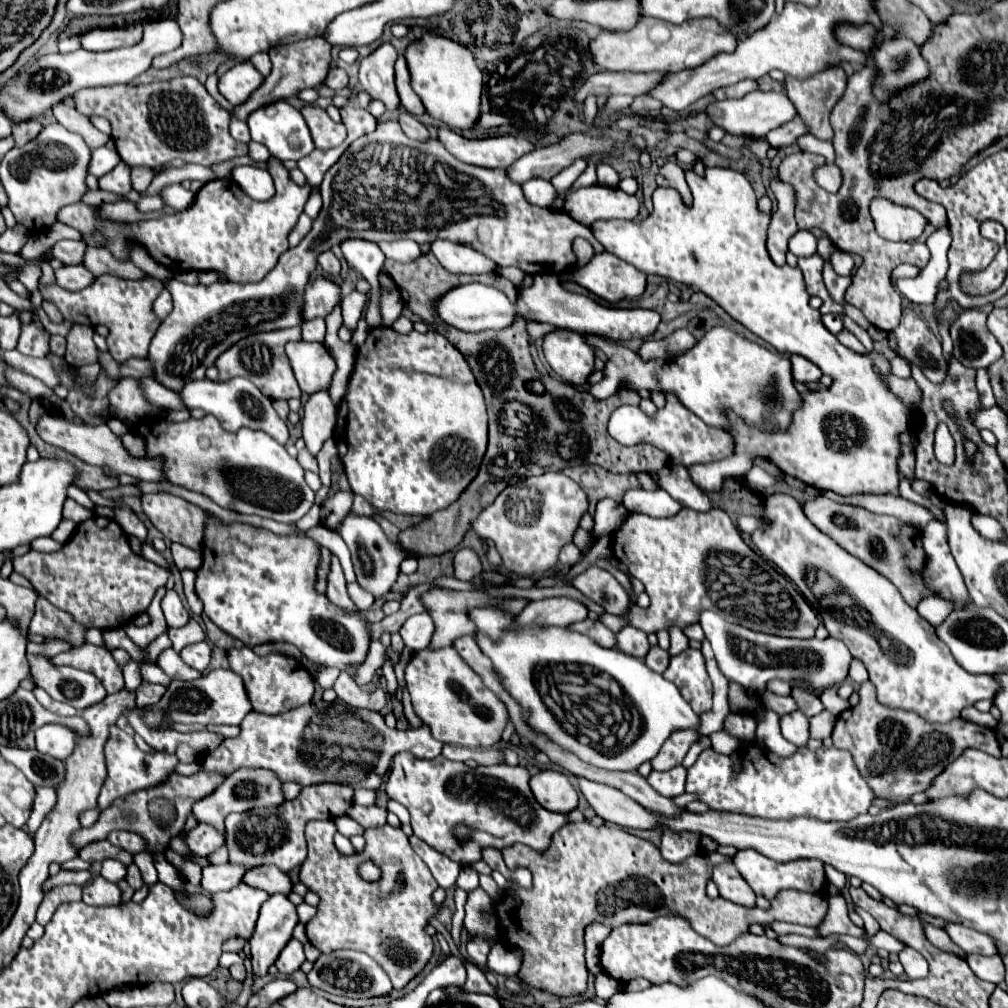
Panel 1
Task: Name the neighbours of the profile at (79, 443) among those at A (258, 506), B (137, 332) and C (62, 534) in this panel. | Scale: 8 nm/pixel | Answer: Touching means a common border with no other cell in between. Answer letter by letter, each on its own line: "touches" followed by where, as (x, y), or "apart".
A: touches (163, 464)
B: apart
C: apart

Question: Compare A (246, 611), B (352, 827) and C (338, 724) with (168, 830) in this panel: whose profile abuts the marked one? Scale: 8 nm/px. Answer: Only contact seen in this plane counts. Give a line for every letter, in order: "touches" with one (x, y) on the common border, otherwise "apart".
A: apart
B: apart
C: touches (214, 771)

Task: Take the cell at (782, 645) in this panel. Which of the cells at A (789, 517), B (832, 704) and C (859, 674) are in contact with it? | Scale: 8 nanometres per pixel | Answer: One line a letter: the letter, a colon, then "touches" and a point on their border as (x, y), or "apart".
A: touches (843, 643)
B: touches (827, 688)
C: touches (848, 669)

